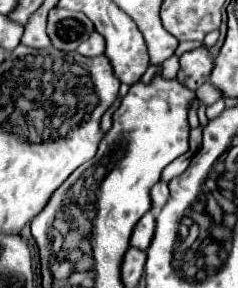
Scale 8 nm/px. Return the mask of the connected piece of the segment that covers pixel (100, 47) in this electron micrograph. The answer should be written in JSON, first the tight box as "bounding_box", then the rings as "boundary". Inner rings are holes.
{"bounding_box":[77,32,105,56],"boundary":[[[97,32],[91,34],[91,38],[89,38],[87,44],[81,44],[81,46],[77,48],[77,52],[79,52],[81,56],[99,56],[99,54],[103,54],[104,51],[105,40],[103,36]]]}

